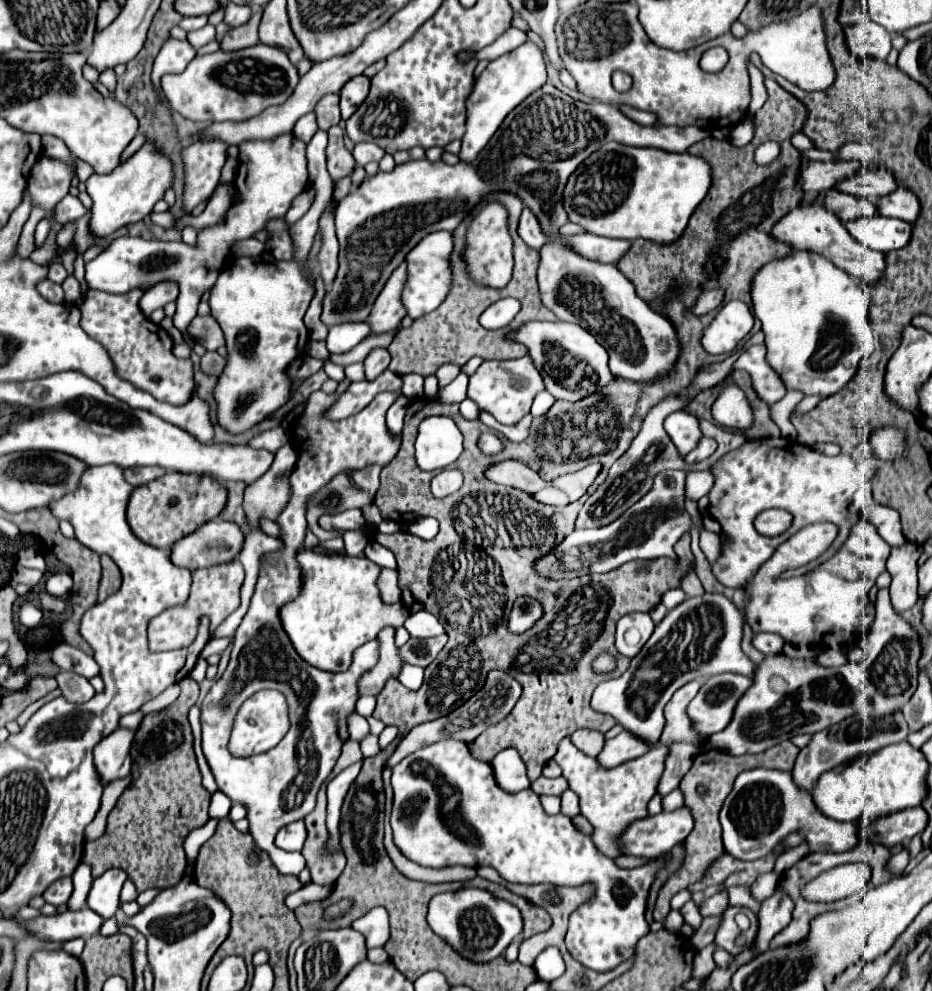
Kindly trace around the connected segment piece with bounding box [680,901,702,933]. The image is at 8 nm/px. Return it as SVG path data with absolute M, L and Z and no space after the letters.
M688 901L682 909L680 909L680 913L684 915L684 919L686 919L686 923L694 929L694 933L700 929L700 923L702 923L702 915L700 915L700 909L698 909L698 905L694 903L694 901Z

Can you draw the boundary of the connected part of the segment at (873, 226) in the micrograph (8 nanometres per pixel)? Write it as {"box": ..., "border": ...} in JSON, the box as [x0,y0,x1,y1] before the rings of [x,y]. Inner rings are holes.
{"box":[846,215,912,253],"border":[[[882,215],[876,219],[858,219],[856,223],[846,223],[846,227],[854,239],[880,253],[902,249],[912,239],[912,223]]]}

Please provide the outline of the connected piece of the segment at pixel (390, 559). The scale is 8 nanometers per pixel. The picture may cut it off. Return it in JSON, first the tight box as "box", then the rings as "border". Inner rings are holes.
{"box":[364,541,397,569],"border":[[[369,541],[365,547],[364,553],[368,559],[381,567],[397,569],[394,554],[379,543],[376,543],[376,541]]]}

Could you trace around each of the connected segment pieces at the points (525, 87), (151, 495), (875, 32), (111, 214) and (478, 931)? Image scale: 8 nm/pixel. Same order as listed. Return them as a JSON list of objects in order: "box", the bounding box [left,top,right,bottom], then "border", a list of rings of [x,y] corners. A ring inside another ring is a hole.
[{"box":[460,41,546,161],"border":[[[530,41],[520,45],[518,49],[490,61],[490,65],[474,79],[472,91],[466,97],[466,133],[462,137],[462,151],[460,159],[472,161],[490,141],[490,137],[496,133],[504,117],[518,107],[528,95],[532,95],[536,89],[540,89],[546,83],[546,65],[544,65],[544,53]]]},{"box":[128,473,228,547],"border":[[[166,473],[164,477],[136,487],[128,501],[128,523],[138,539],[152,547],[172,547],[186,535],[194,533],[198,527],[218,517],[228,503],[228,489],[210,475],[180,475]]]},{"box":[844,17,892,59],"border":[[[868,17],[852,27],[844,29],[846,45],[850,53],[858,55],[860,59],[886,59],[892,45],[890,45],[890,33],[884,31],[884,27],[872,23]]]},{"box":[86,145,172,237],"border":[[[142,145],[140,151],[136,151],[128,161],[118,165],[110,173],[94,173],[88,177],[86,187],[88,195],[92,197],[92,209],[90,209],[90,223],[88,231],[94,237],[108,237],[110,233],[118,231],[124,225],[138,223],[146,219],[152,211],[152,207],[164,197],[164,191],[172,185],[172,163],[168,157],[160,155],[158,151],[152,151],[152,147]]]},{"box":[428,887,524,961],"border":[[[464,887],[452,893],[440,893],[430,901],[428,907],[428,925],[436,935],[452,943],[456,951],[472,961],[490,961],[506,951],[514,937],[518,937],[524,929],[522,913],[516,905],[498,899],[486,889]]]}]

